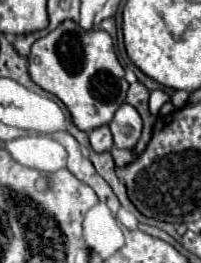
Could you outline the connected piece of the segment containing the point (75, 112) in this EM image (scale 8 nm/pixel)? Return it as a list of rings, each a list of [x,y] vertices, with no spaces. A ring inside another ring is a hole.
[[[62,21],[54,31],[32,45],[28,73],[36,85],[54,93],[68,107],[72,121],[82,131],[108,125],[120,103],[124,103],[128,91],[124,69],[114,53],[112,37],[102,29],[84,31],[74,21]]]

